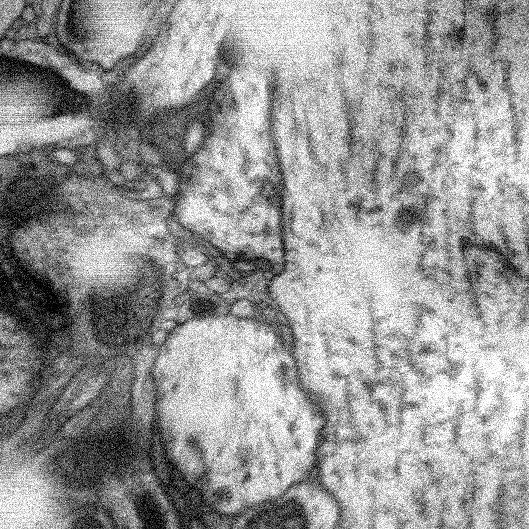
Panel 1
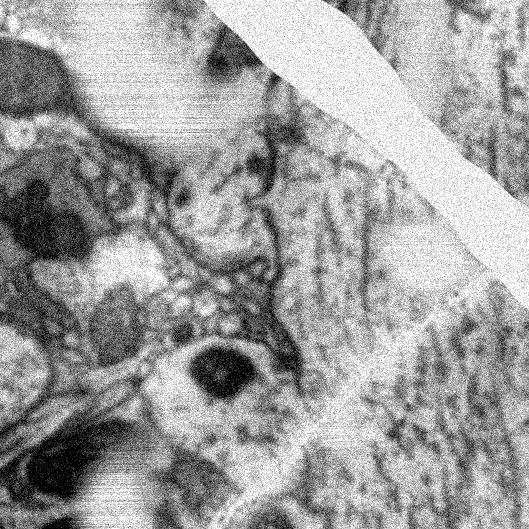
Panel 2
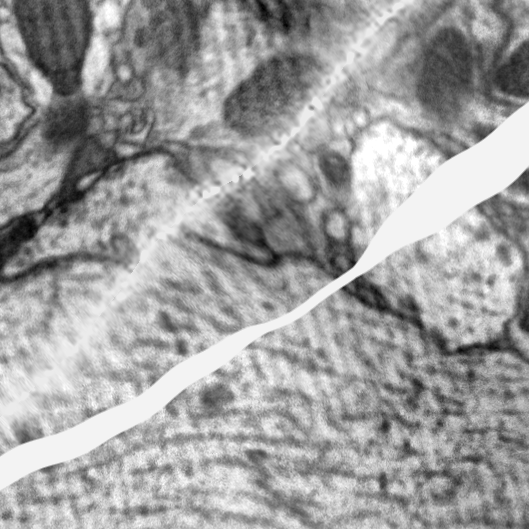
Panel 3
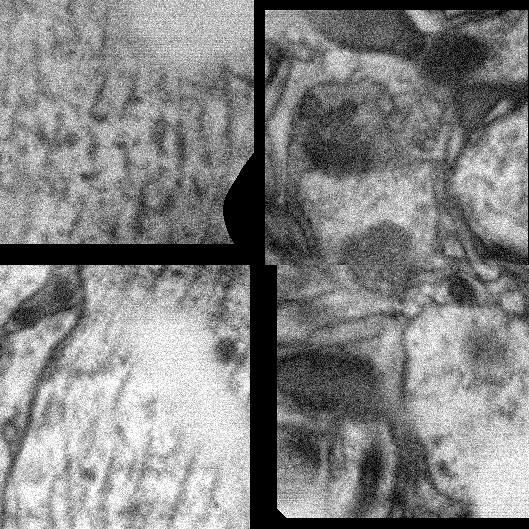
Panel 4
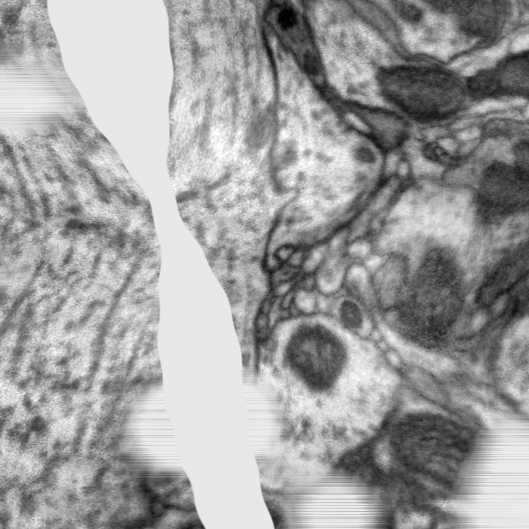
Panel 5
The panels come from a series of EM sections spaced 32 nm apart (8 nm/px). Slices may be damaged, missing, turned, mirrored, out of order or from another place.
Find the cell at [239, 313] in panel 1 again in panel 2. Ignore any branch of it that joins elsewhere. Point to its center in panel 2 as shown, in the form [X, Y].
[230, 324]

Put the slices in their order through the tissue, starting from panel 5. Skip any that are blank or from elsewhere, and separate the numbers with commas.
5, 2, 4, 3, 1

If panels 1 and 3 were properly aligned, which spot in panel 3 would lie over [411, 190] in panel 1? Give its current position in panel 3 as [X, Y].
[183, 402]

